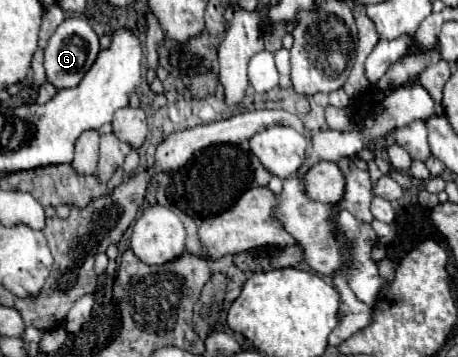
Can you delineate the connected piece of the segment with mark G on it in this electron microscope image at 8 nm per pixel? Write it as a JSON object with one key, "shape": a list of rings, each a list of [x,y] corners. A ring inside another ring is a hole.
{"shape":[[[67,17],[57,31],[51,35],[47,47],[45,47],[45,73],[47,81],[55,85],[55,89],[65,89],[65,87],[75,87],[83,79],[83,75],[89,71],[93,65],[97,53],[101,51],[99,47],[99,37],[91,29],[91,25],[81,19],[81,17]]]}

